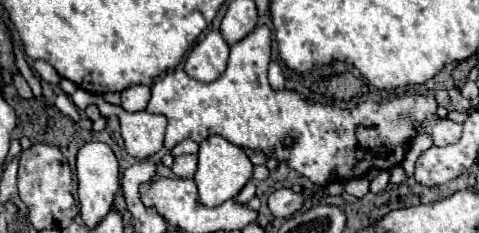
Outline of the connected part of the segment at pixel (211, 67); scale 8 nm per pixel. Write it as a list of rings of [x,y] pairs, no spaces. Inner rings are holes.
[[[210,30],[188,52],[184,72],[200,82],[212,82],[224,72],[226,60],[228,60],[228,44],[224,42],[218,30]]]

